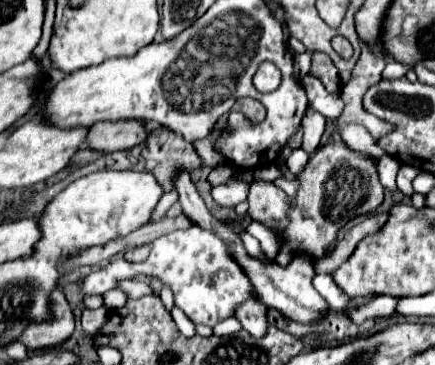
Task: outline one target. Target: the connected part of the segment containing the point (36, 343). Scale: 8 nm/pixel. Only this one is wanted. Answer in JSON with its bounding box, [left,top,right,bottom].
[17,287,75,349]

